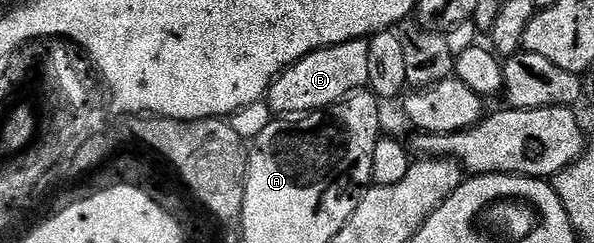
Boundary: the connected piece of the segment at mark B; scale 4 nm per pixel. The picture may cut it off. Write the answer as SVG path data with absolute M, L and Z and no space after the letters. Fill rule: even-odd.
M346 41L305 55L296 65L288 65L267 90L265 105L275 115L302 115L328 109L369 86L369 47L367 41Z

